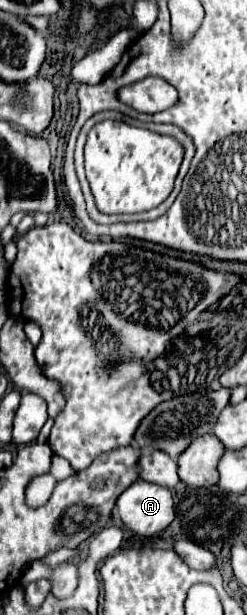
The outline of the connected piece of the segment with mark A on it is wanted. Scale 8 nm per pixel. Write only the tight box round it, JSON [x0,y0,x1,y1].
[117,479,175,535]

